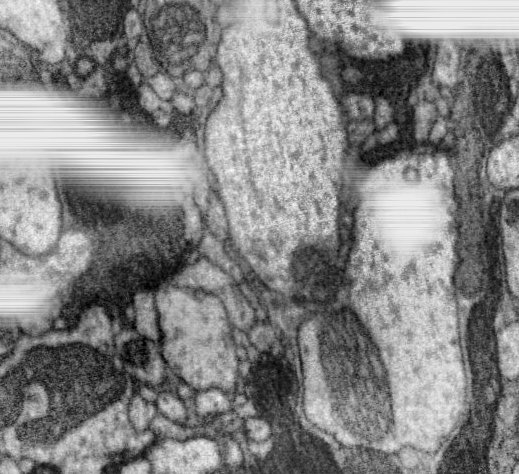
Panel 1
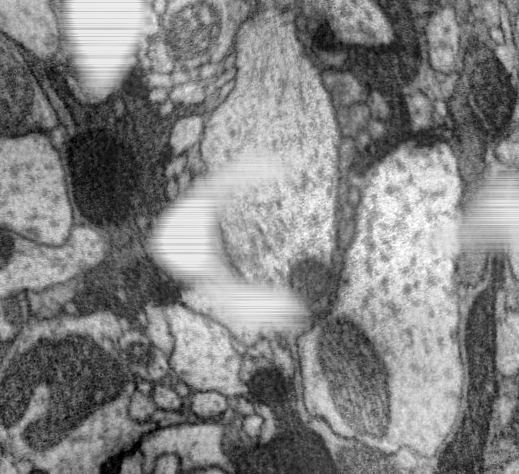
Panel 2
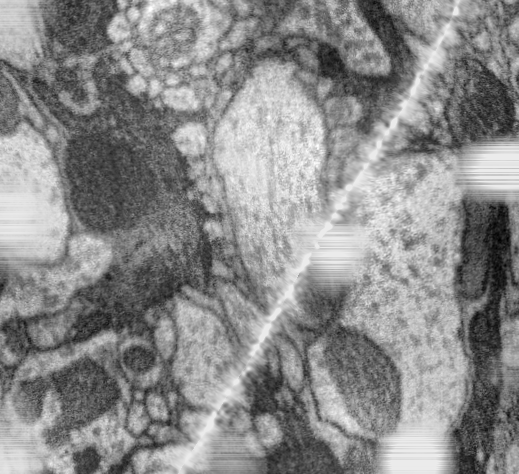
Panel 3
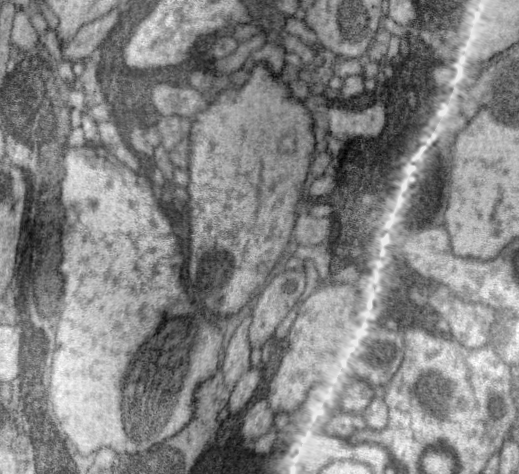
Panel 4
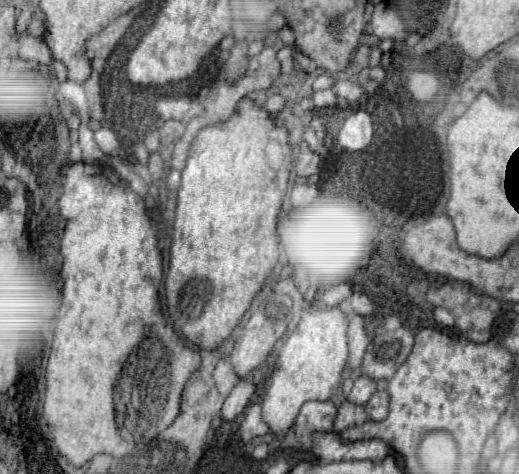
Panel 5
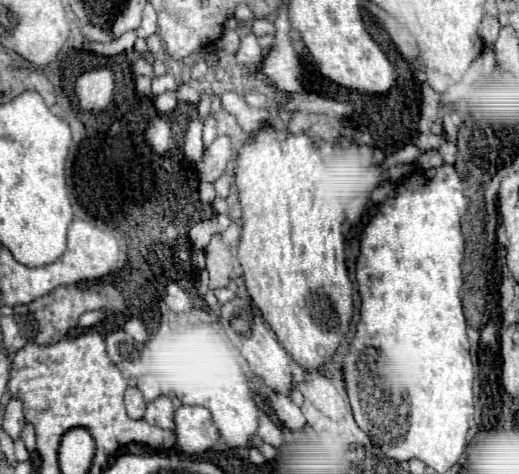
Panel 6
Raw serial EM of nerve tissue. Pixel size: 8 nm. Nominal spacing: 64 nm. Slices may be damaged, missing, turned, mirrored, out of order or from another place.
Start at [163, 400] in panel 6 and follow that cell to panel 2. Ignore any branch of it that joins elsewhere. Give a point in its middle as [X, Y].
[165, 419]

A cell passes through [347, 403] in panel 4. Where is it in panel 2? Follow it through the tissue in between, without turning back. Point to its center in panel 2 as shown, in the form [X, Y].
[165, 397]

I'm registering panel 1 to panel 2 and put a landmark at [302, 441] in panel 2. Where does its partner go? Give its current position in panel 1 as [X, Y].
[304, 448]

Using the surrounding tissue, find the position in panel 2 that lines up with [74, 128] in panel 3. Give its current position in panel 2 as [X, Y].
[83, 122]

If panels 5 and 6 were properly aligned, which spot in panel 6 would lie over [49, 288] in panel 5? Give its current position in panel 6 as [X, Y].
[473, 291]

